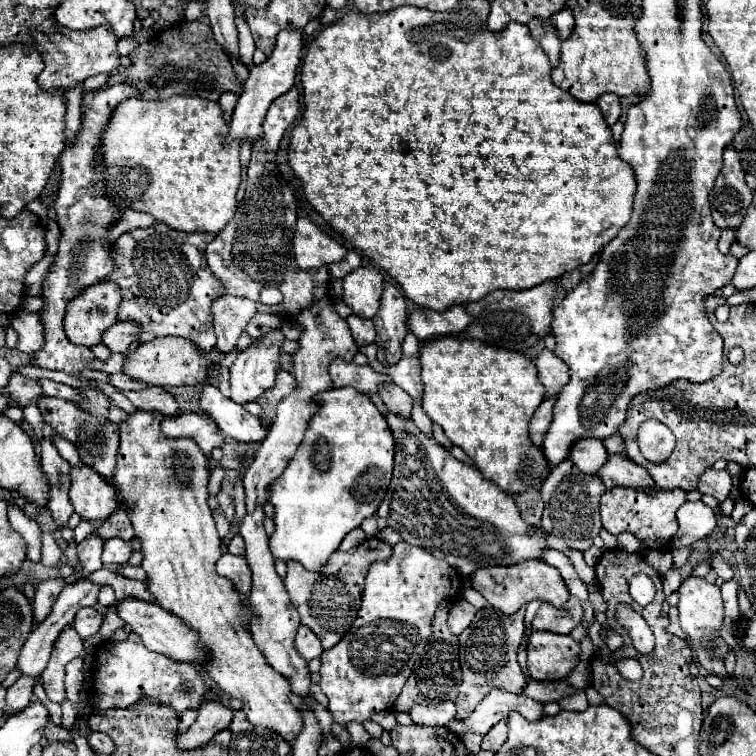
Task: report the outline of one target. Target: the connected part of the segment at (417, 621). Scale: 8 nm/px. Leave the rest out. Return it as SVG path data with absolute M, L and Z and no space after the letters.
M406 541L394 545L388 561L376 561L370 567L354 625L338 645L320 655L320 689L330 701L328 709L336 723L342 727L348 721L364 723L370 713L394 707L416 655L424 651L432 633L436 607L444 599L456 597L460 587L460 575L448 563Z

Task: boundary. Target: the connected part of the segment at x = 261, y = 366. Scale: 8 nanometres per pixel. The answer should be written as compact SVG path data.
M280 329L256 339L244 353L240 353L230 367L230 399L238 405L256 401L264 391L272 389L278 373L280 345L284 335Z

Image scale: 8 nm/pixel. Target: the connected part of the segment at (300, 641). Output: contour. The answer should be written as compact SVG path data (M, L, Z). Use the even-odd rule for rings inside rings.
M304 625L298 627L298 635L296 635L296 649L300 651L300 655L306 659L306 661L312 661L316 659L324 649L320 645L320 639L316 635L312 635L312 631Z

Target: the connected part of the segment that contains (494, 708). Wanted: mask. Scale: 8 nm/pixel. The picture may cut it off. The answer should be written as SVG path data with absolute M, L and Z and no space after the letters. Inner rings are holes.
M492 689L484 697L484 701L476 707L476 711L472 713L470 719L450 721L448 729L454 731L456 735L462 735L466 729L472 729L472 731L486 735L496 723L508 719L508 715L514 711L520 713L522 717L526 717L528 721L542 719L542 715L544 715L542 703L528 699L526 695L514 695L514 693L504 691L504 689Z

